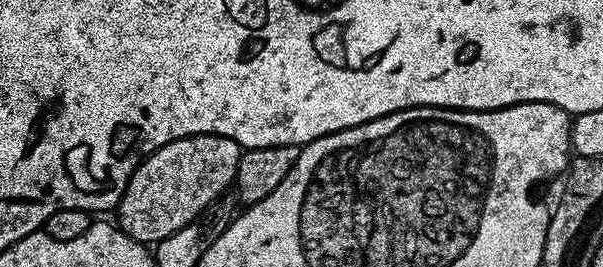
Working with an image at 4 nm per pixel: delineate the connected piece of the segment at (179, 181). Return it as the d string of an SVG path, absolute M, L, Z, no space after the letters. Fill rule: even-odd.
M194 133L156 149L141 160L124 188L118 206L120 230L145 243L174 235L174 231L197 220L206 206L229 192L236 180L241 152L234 139L213 133Z

